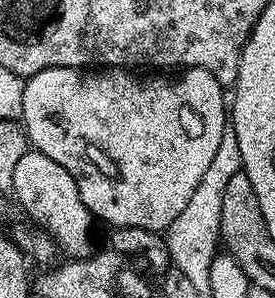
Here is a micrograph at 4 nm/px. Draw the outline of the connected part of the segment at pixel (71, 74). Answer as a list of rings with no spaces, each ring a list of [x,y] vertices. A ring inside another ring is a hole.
[[[107,67],[105,70],[83,70],[81,68],[49,68],[40,70],[40,74],[29,77],[23,86],[23,112],[42,112],[42,124],[82,124],[82,152],[94,152],[94,208],[90,211],[91,216],[102,220],[114,228],[127,228],[136,226],[144,230],[162,232],[169,228],[172,222],[176,222],[176,217],[180,215],[180,210],[188,206],[188,198],[192,198],[196,186],[200,186],[200,178],[204,178],[204,173],[208,171],[208,165],[212,162],[216,150],[220,146],[220,138],[224,138],[224,130],[228,126],[228,96],[220,82],[208,74],[208,70],[203,68],[188,68],[181,73],[179,80],[165,80],[162,74],[135,74],[133,71]],[[114,152],[114,160],[122,160],[122,188],[114,184],[114,188],[106,188],[102,180],[110,180],[110,172],[106,172],[106,156]]]

